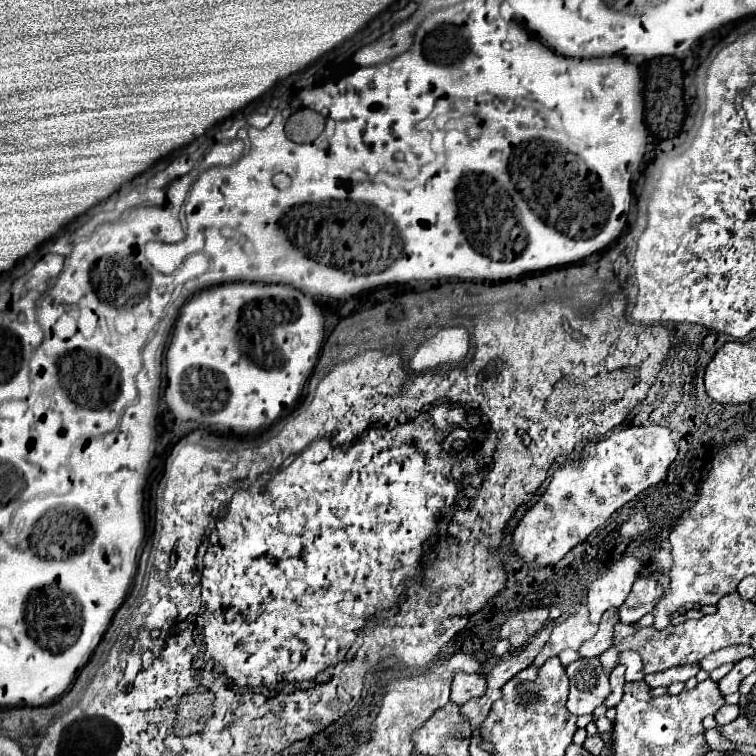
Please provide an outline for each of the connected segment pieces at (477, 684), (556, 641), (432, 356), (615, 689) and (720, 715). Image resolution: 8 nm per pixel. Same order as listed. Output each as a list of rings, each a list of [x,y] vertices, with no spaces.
[[[460,673],[452,681],[452,695],[450,695],[450,699],[456,705],[464,705],[468,699],[484,695],[484,691],[486,691],[486,679],[482,675],[478,675],[478,673],[474,673],[474,675]]]
[[[580,605],[578,613],[574,613],[570,619],[566,619],[564,623],[560,623],[560,625],[554,627],[548,643],[542,647],[542,651],[534,659],[534,665],[540,667],[546,659],[558,657],[560,651],[564,651],[564,649],[578,651],[578,647],[586,639],[594,637],[596,629],[598,629],[598,625],[594,625],[594,623],[588,621],[588,609],[586,609],[586,605]]]
[[[438,327],[416,347],[410,369],[420,373],[430,367],[460,363],[468,353],[468,331],[464,327]]]
[[[618,665],[612,673],[610,673],[610,685],[612,685],[612,693],[610,697],[606,697],[604,705],[606,707],[616,707],[618,701],[622,699],[622,687],[624,687],[624,665]]]
[[[724,705],[724,707],[714,715],[714,719],[716,719],[716,723],[722,727],[722,725],[734,721],[736,715],[738,715],[738,705]]]

